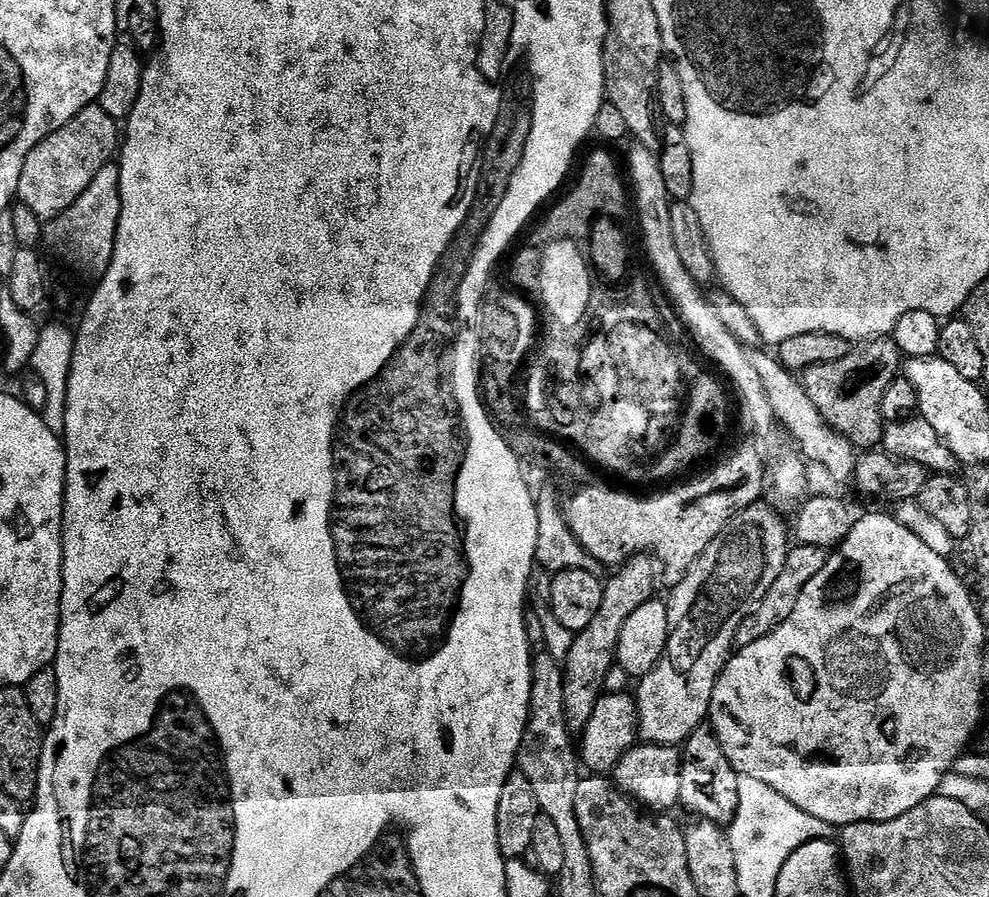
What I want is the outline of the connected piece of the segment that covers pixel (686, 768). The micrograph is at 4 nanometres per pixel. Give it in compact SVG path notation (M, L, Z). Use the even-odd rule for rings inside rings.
M696 727L682 745L678 756L678 804L693 817L713 820L718 825L731 821L736 807L736 777L730 758L722 750L711 727Z

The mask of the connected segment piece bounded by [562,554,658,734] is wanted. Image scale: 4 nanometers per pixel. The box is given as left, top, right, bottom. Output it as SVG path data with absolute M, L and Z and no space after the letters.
M637 554L631 556L615 569L612 577L604 580L602 590L602 606L598 606L598 614L590 621L586 630L575 633L573 645L562 662L564 669L564 717L568 719L568 731L578 734L590 718L596 705L596 699L602 695L600 688L600 668L613 663L616 654L616 639L625 618L639 604L644 604L657 595L658 568L651 556Z

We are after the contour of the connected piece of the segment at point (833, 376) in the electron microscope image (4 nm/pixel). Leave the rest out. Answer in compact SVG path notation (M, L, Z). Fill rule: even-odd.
M891 335L887 336L873 336L870 340L861 340L859 342L853 343L851 347L849 347L848 353L846 354L846 358L838 358L834 362L826 362L823 361L821 364L812 365L809 368L805 369L802 372L802 383L804 385L804 389L806 390L806 394L810 394L810 402L814 402L814 406L818 406L818 410L822 414L824 418L826 418L826 422L831 428L838 430L840 434L842 434L846 439L848 439L852 447L857 450L872 450L877 447L883 441L884 438L884 426L886 423L885 417L882 415L880 410L880 403L884 400L884 395L886 394L886 390L889 388L893 382L896 381L896 377L901 375L902 372L902 353L900 351L900 347L896 345L896 341L892 339Z

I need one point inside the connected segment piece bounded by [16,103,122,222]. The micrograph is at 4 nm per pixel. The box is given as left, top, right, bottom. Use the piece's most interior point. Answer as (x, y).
(56, 173)

